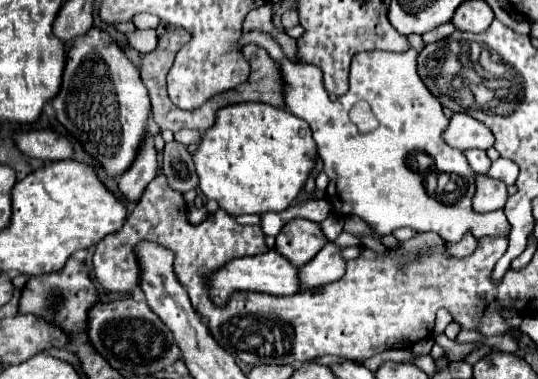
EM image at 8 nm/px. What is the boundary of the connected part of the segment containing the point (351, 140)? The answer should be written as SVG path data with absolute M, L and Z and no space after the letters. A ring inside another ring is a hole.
M252 29L250 33L246 31L240 38L238 47L241 50L249 43L264 47L268 55L276 63L280 63L284 103L312 129L318 153L324 161L324 173L330 179L326 197L330 199L334 213L358 215L380 235L390 235L398 227L412 227L414 231L434 231L448 243L460 241L466 233L476 239L498 233L508 235L510 224L502 209L483 214L473 210L476 174L470 169L464 153L450 147L442 139L442 133L448 127L448 119L444 117L438 99L418 77L418 53L414 49L406 53L356 53L350 65L348 93L338 97L336 101L330 101L318 66L290 61L284 55L282 47L270 37L270 33L258 29ZM414 119L418 119L420 123L408 123ZM416 151L432 156L438 171L448 171L464 177L468 184L466 197L452 205L444 205L438 199L430 197L424 186L423 176L406 165L406 153Z

